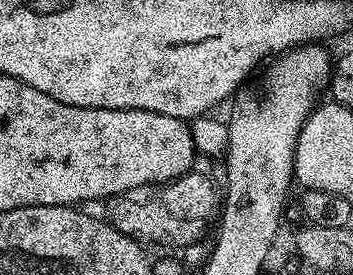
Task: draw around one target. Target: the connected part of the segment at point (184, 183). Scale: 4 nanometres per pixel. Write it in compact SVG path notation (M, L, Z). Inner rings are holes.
M193 170L172 182L141 185L104 199L105 208L101 214L117 232L131 236L142 245L164 244L167 248L183 248L204 234L218 204L212 182L199 170Z

